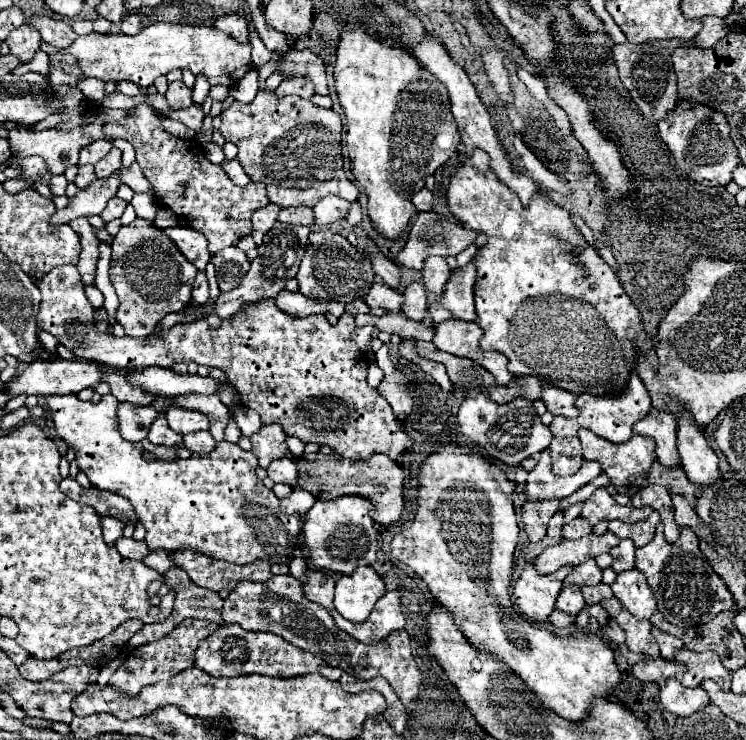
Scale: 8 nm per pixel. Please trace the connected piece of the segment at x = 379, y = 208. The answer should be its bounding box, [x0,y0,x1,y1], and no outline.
[334,28,460,238]

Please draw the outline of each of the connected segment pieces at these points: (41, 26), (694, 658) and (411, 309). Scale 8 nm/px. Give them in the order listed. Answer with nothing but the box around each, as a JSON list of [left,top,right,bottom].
[[34,16,76,50],[674,648,730,690],[402,282,428,320]]

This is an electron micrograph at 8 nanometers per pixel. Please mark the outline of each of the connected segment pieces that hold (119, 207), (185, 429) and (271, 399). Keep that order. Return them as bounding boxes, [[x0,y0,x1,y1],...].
[[100,196,128,222],[166,408,208,434],[36,266,412,460]]

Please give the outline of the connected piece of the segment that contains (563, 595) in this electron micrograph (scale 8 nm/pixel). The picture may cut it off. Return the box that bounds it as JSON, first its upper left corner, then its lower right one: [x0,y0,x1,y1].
[556,586,586,616]

